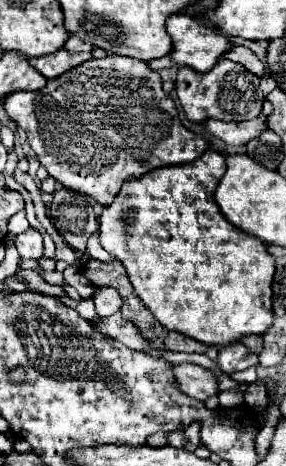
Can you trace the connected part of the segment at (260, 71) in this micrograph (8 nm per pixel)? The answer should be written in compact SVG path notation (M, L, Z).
M232 47L226 55L224 55L226 59L230 59L230 61L234 61L234 63L240 63L240 65L244 65L250 73L254 73L254 75L258 75L260 79L264 79L266 77L266 63L262 63L250 49L246 49L246 47Z

